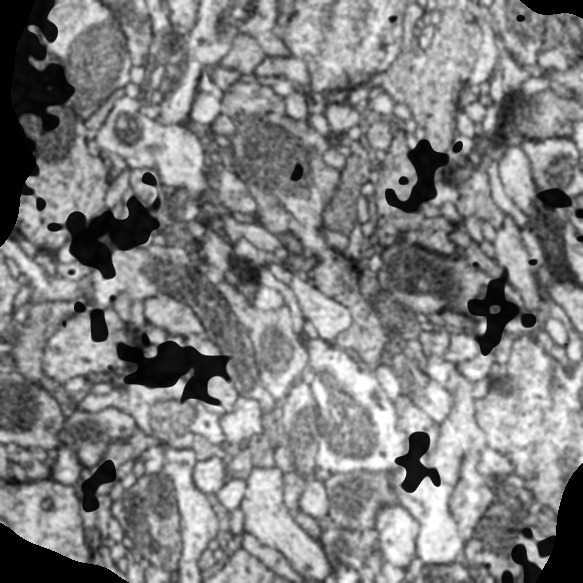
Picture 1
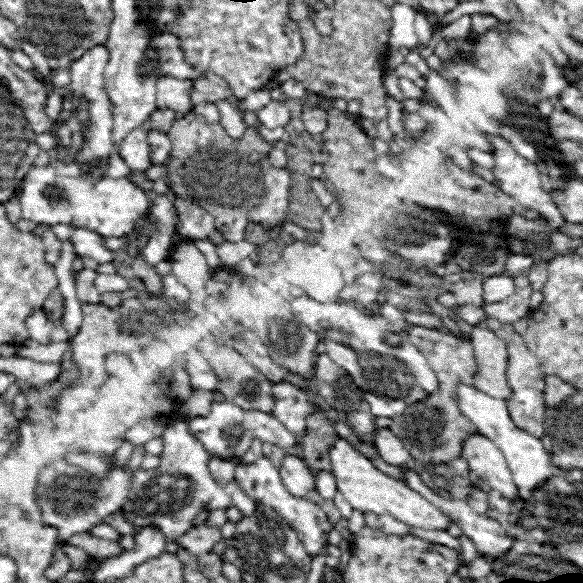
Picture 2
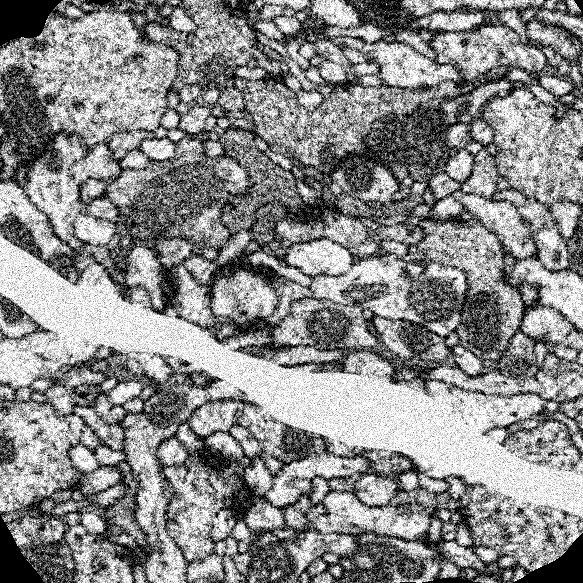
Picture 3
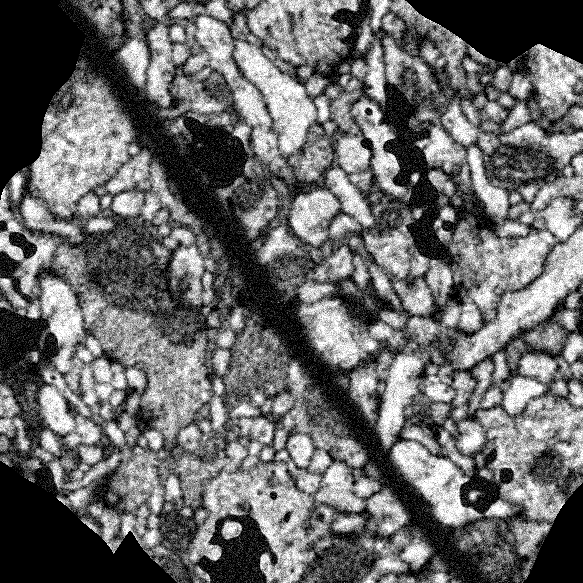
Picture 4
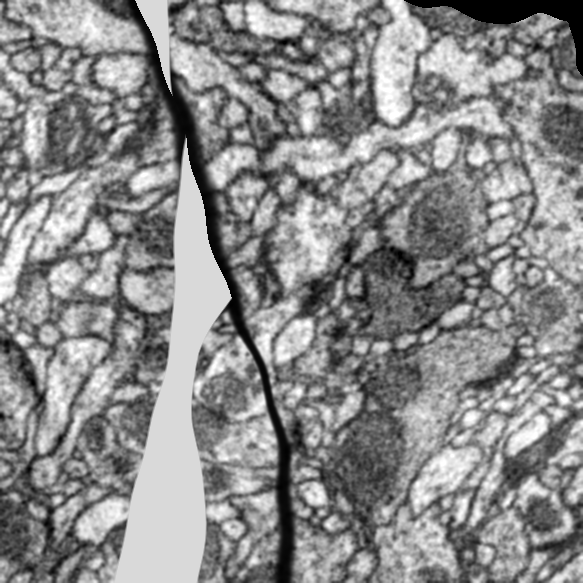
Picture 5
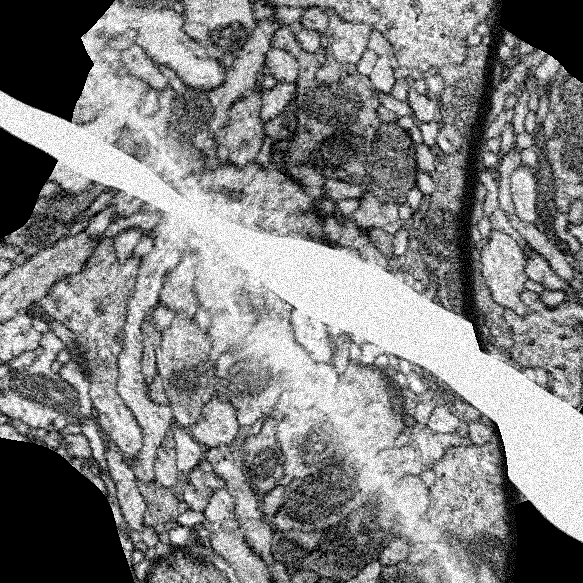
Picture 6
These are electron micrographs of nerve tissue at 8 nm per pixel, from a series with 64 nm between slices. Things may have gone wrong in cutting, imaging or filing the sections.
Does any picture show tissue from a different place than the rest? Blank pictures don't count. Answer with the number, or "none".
none

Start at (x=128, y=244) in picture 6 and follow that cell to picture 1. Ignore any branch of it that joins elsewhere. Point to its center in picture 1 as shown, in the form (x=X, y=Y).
(x=121, y=304)

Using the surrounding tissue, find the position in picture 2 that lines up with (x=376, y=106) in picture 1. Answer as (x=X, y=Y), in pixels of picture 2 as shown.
(x=299, y=97)

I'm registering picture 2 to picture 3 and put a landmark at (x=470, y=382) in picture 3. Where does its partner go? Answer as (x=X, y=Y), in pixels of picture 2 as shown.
(x=383, y=464)

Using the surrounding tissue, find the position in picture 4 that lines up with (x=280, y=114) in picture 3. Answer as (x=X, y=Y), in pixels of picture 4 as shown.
(x=175, y=389)

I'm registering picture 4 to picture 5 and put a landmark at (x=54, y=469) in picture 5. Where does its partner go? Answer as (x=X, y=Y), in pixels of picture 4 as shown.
(x=208, y=43)

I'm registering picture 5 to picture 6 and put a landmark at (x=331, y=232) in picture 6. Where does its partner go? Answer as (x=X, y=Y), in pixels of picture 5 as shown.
(x=318, y=310)

